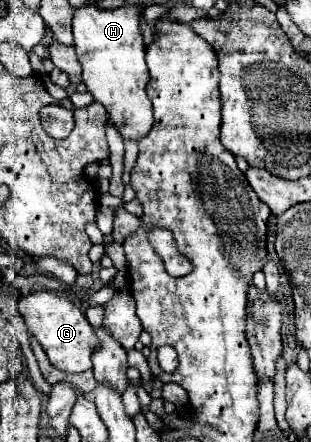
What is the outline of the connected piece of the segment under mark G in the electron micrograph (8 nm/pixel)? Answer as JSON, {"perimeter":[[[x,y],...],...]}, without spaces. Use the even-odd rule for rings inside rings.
{"perimeter":[[[40,289],[32,291],[26,297],[20,297],[18,309],[26,321],[28,331],[38,339],[38,343],[42,345],[50,363],[56,369],[68,373],[82,373],[92,367],[90,355],[92,355],[92,345],[96,345],[96,337],[92,337],[92,325],[88,323],[86,315],[74,301],[70,301],[64,295]]]}

